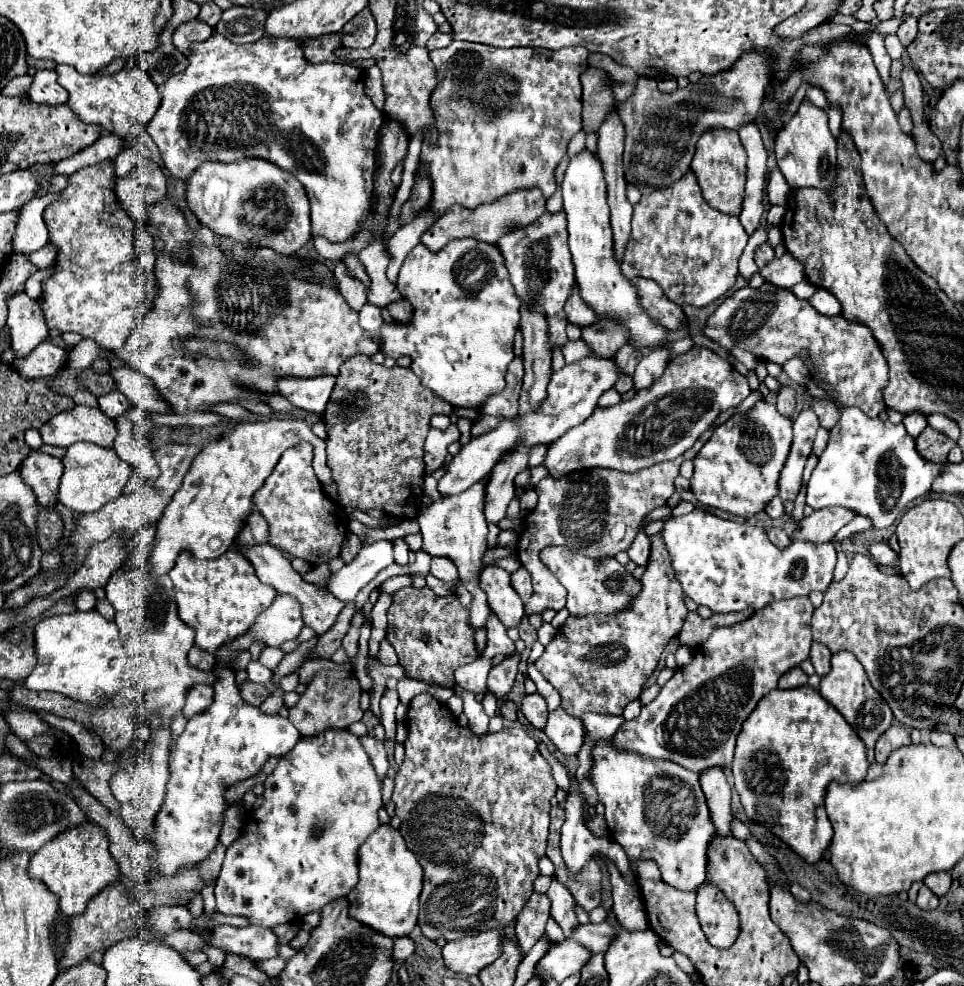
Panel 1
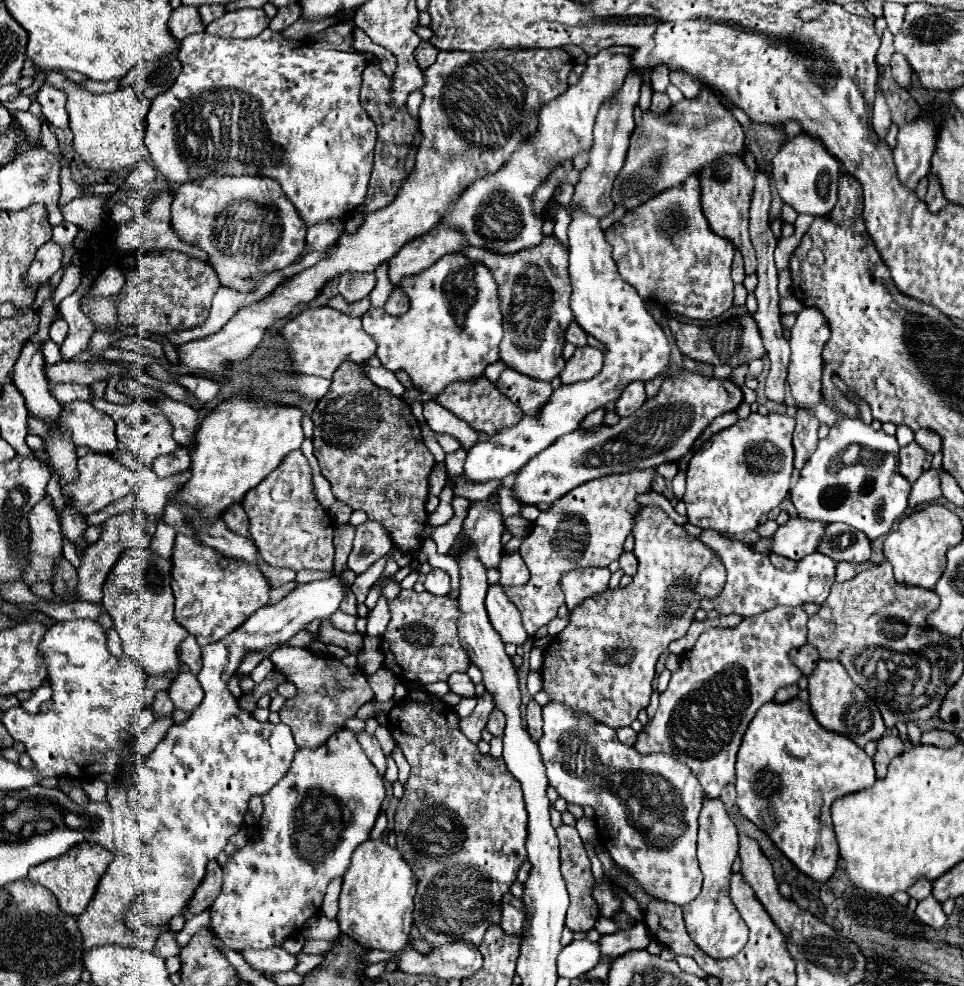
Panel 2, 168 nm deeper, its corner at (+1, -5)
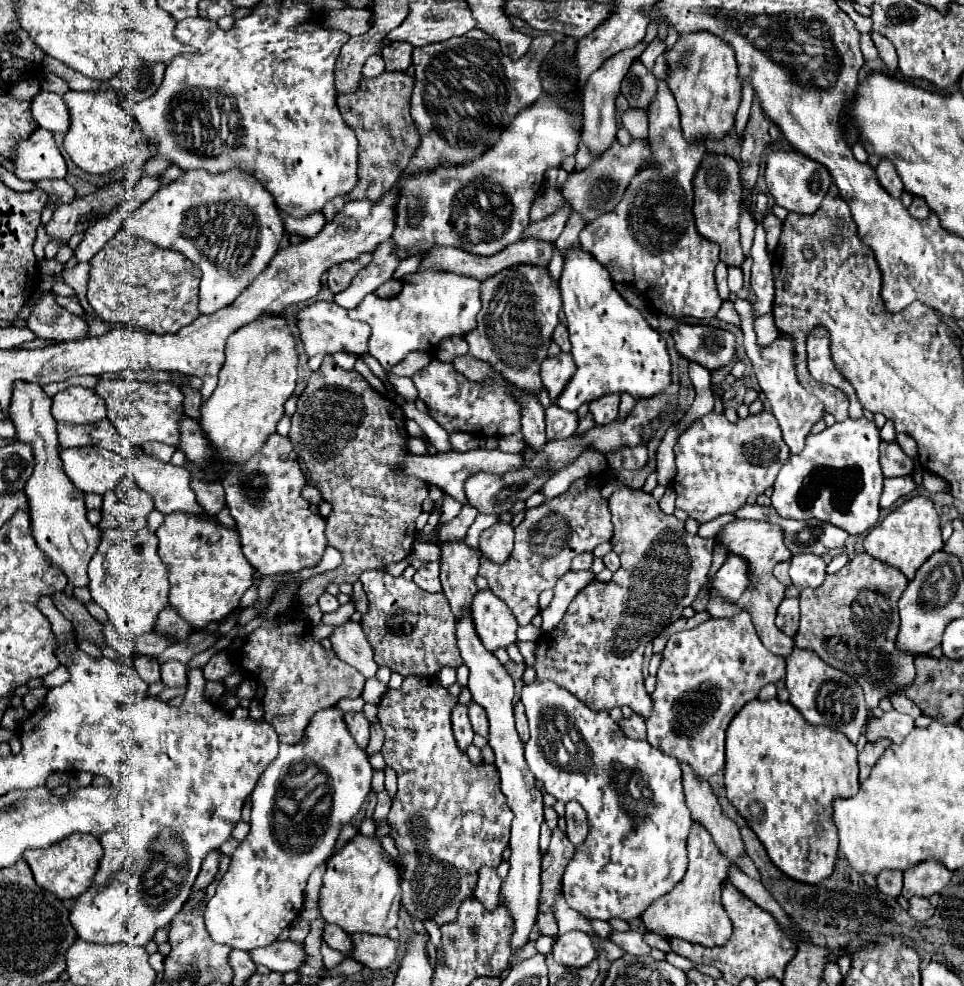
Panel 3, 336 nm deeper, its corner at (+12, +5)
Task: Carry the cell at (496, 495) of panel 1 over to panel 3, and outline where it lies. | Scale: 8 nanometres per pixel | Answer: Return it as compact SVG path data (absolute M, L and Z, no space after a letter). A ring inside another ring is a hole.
M452 540L440 544L440 582L442 592L450 600L452 612L458 618L464 606L470 606L472 594L476 594L474 578L480 566L480 550L468 546L464 540Z

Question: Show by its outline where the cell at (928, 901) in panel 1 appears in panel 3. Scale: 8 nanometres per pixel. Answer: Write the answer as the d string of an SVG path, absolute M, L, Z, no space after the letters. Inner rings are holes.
M912 896L912 898L910 898L908 914L910 914L914 920L918 920L918 922L926 922L928 918L932 918L932 914L934 914L934 906L928 902L928 898Z

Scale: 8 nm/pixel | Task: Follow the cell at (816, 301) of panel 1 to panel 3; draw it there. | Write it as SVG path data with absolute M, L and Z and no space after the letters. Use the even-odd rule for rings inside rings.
M736 298L734 306L736 306L736 312L738 312L740 320L742 320L740 328L742 328L742 332L744 332L746 354L748 354L748 358L752 360L752 366L754 366L756 378L758 378L758 382L760 382L760 388L762 388L762 392L766 394L766 398L768 398L768 402L770 402L770 406L772 406L771 412L776 416L778 424L780 424L780 428L782 428L784 442L788 444L788 448L790 448L792 454L798 454L798 452L804 448L804 438L808 436L812 426L814 426L814 424L822 418L822 414L824 414L822 402L816 400L812 394L808 394L808 392L802 388L802 384L800 384L800 380L798 380L798 376L796 376L796 364L794 364L796 352L794 352L794 346L792 346L792 338L790 338L790 336L778 336L768 348L760 350L760 348L756 346L756 334L752 332L752 326L754 326L754 320L756 320L756 318L750 316L750 312L752 312L750 302L748 302L748 300L742 300L742 298Z

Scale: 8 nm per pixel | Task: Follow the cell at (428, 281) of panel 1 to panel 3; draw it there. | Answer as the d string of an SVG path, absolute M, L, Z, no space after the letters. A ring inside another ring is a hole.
M426 268L402 278L402 292L394 298L378 298L374 293L348 310L352 320L368 322L372 336L368 340L368 352L390 370L390 366L404 360L410 352L422 352L434 356L438 344L448 336L464 336L476 328L476 314L480 312L480 282L472 276L452 274L448 270Z

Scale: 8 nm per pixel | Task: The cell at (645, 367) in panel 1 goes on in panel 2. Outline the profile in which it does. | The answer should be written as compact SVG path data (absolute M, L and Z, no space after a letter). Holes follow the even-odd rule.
M635 382L629 384L627 390L623 390L623 396L617 400L615 404L615 412L619 418L627 418L631 414L635 414L635 410L639 410L639 406L645 402L645 388L643 384Z

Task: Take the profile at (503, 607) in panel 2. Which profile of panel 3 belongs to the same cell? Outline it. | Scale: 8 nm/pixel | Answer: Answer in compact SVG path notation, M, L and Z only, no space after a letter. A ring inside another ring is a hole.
M480 590L472 600L472 618L482 644L494 652L496 648L506 648L516 642L516 618L496 594L490 590Z

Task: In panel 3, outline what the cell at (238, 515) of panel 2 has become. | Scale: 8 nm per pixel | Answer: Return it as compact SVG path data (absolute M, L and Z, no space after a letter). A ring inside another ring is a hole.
M196 470L192 476L194 476L192 478L192 490L196 494L196 500L200 502L202 508L206 508L206 514L208 516L216 516L226 506L222 486L218 482L216 482L216 486L202 484L200 482L200 470Z

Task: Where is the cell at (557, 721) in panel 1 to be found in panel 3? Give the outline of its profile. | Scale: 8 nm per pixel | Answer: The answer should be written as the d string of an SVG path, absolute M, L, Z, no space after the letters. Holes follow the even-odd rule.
M532 682L532 684L526 684L522 688L522 704L526 706L526 716L528 716L528 722L530 722L530 740L526 742L526 752L524 752L530 772L536 776L536 780L542 782L544 790L548 794L552 794L556 800L560 800L560 802L576 800L576 802L582 804L582 808L588 814L588 826L590 826L588 838L586 838L586 842L582 846L576 848L576 854L574 854L572 862L566 866L566 872L564 872L564 898L566 898L568 906L578 910L584 918L598 918L598 920L610 920L610 918L630 920L630 918L638 918L656 898L660 898L660 896L668 894L670 890L674 890L674 886L684 878L686 868L688 868L686 836L688 836L692 818L690 818L690 810L688 810L686 800L684 800L680 762L676 758L672 758L672 756L662 754L660 750L650 746L646 740L628 738L620 730L620 726L610 718L610 714L606 710L600 710L600 712L590 710L574 694L570 694L568 690L556 686L554 682Z

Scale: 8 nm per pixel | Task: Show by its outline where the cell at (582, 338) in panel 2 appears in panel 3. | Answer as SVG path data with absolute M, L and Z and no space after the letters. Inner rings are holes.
M558 324L554 334L552 334L552 340L562 348L562 352L570 352L570 338L568 338L568 328L564 324Z

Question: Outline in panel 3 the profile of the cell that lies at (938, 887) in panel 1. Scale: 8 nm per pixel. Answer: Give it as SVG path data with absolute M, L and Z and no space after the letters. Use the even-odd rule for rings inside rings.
M884 870L884 872L880 872L880 876L876 878L876 882L878 882L878 890L882 894L888 894L888 896L896 898L902 892L904 874L900 870Z

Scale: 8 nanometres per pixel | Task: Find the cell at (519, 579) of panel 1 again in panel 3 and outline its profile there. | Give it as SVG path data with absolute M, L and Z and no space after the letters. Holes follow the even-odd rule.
M496 522L480 534L480 552L494 564L504 564L514 548L514 530L510 524Z

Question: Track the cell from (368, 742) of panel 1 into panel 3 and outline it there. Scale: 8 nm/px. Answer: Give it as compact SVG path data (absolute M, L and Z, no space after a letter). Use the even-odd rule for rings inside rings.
M348 712L348 714L344 714L344 720L346 720L348 732L356 740L356 744L366 752L368 740L370 740L370 732L368 732L370 730L370 722L364 718L362 712Z

